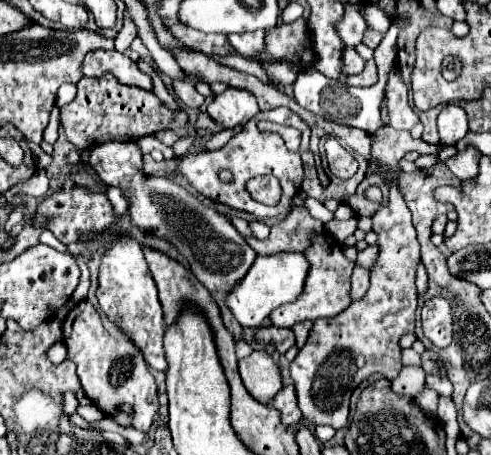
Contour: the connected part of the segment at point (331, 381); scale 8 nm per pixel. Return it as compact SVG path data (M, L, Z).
M381 127L371 135L371 163L367 167L367 175L381 175L389 187L389 203L377 209L371 217L373 231L377 233L379 255L371 267L371 285L367 293L359 301L353 301L337 317L317 319L305 347L291 363L299 409L303 411L303 419L307 423L343 429L349 419L349 397L353 389L373 373L395 379L403 367L399 365L399 339L401 335L415 331L415 269L421 261L419 243L411 225L411 211L397 187L397 177L401 173L399 161L407 151L411 151L411 141L415 139L409 131L397 131L391 127Z

